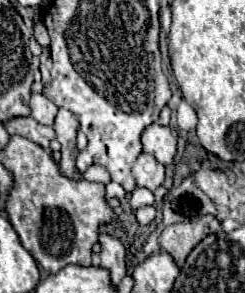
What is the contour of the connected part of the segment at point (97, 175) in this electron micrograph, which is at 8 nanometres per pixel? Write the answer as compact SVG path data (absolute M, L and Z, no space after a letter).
M93 164L84 172L84 179L89 182L107 184L111 180L111 176L105 166Z

